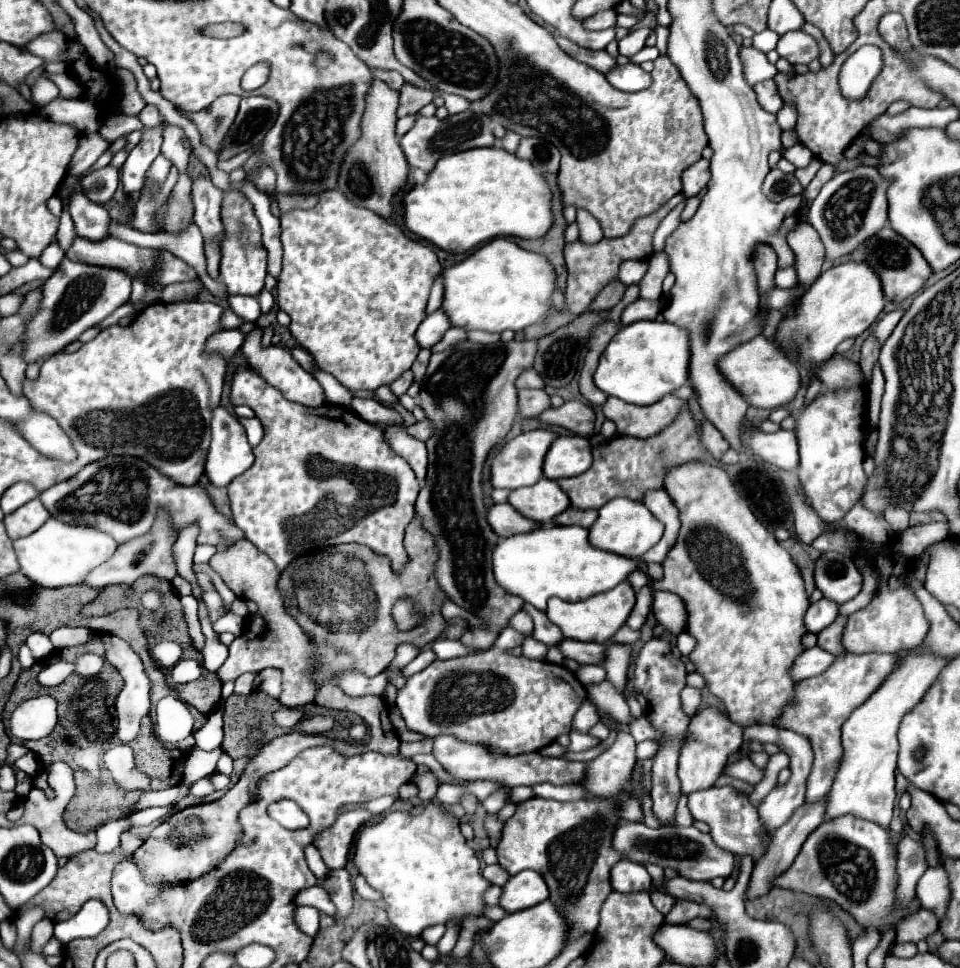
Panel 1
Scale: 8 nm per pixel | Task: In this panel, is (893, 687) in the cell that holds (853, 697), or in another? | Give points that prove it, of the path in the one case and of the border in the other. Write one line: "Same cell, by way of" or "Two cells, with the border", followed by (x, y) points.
Two cells, with the border (850, 717), (850, 714), (856, 708), (862, 706), (882, 686), (889, 673), (894, 672), (897, 668)

